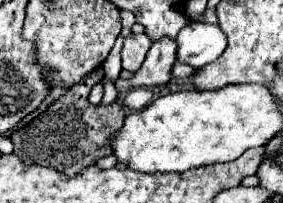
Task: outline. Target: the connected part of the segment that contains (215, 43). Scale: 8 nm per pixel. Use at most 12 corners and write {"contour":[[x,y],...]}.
{"contour":[[191,22],[177,36],[177,62],[197,70],[217,60],[219,26]]}

